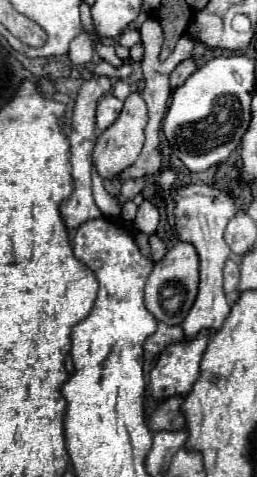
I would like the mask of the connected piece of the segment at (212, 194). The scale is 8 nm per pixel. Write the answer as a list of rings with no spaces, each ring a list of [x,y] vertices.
[[[188,184],[174,190],[174,218],[176,218],[176,230],[178,240],[192,244],[196,248],[196,254],[200,258],[200,290],[194,306],[190,308],[186,320],[182,322],[184,340],[194,340],[202,330],[220,330],[222,322],[230,314],[230,306],[226,300],[226,294],[222,290],[222,268],[224,262],[230,256],[230,248],[224,242],[224,228],[228,220],[238,212],[234,200],[212,186],[200,186],[200,184]]]

